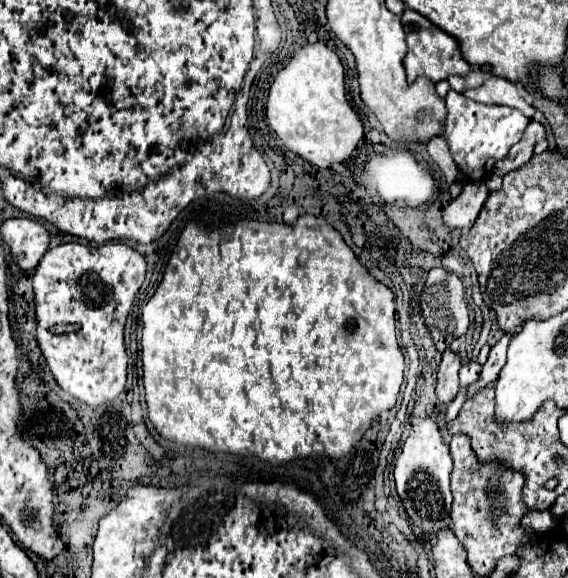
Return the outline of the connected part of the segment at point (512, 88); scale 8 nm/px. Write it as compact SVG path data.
M490 77L478 89L466 89L464 95L478 103L494 103L494 105L514 107L514 109L522 111L526 117L534 115L534 107L530 107L518 93L518 85L512 81L506 81L502 77Z

